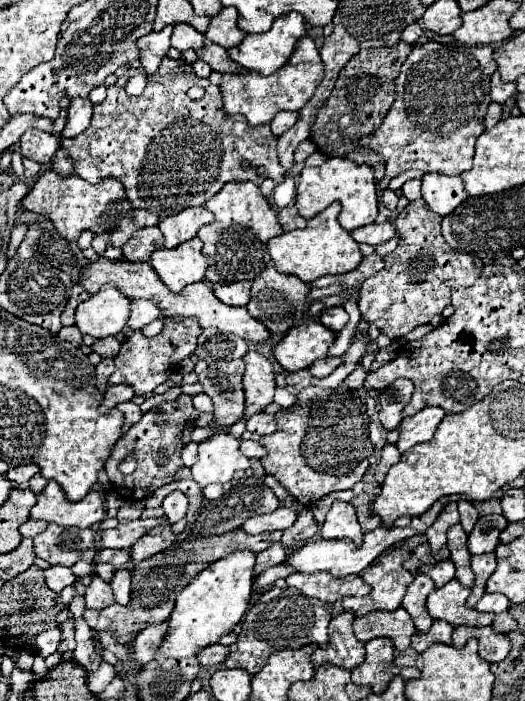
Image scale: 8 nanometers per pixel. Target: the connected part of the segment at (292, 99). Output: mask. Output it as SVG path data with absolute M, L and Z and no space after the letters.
M302 37L296 43L296 49L286 61L286 65L268 77L256 71L224 73L220 87L224 99L224 111L230 115L232 113L246 115L250 125L264 125L270 123L278 111L300 111L310 101L322 79L324 79L324 65L320 53L310 37Z

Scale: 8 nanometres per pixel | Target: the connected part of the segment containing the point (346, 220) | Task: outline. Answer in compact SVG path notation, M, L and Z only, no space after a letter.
M332 157L326 159L318 167L304 167L300 173L300 183L296 187L296 201L298 213L304 219L312 219L320 211L324 211L334 201L342 203L340 211L340 225L346 231L354 231L358 227L374 223L378 215L378 201L376 201L376 181L374 181L374 169L370 165L358 165L350 159Z

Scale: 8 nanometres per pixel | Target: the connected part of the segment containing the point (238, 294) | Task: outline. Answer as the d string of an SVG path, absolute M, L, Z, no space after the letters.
M242 281L242 283L228 283L228 285L214 285L214 295L232 307L246 307L248 299L250 299L250 281Z

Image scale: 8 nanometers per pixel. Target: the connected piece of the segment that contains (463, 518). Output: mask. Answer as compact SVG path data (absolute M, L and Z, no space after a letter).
M458 501L458 511L460 511L460 525L466 533L472 531L474 523L478 521L478 511L470 501Z

